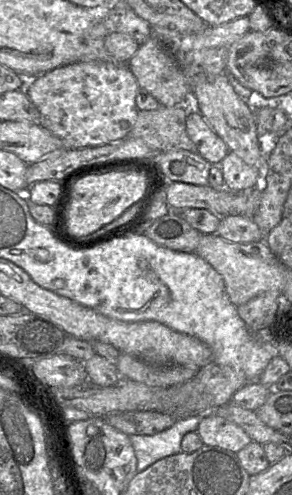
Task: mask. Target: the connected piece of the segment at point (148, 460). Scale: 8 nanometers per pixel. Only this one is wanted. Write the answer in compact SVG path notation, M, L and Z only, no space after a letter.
M203 416L179 418L173 426L154 435L129 435L137 458L137 473L163 458L182 452L184 435L197 431Z

